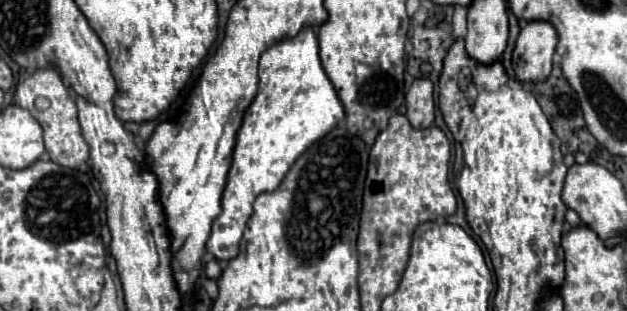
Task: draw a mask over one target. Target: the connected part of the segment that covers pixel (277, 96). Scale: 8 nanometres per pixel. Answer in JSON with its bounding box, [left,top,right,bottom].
[207,26,345,262]

